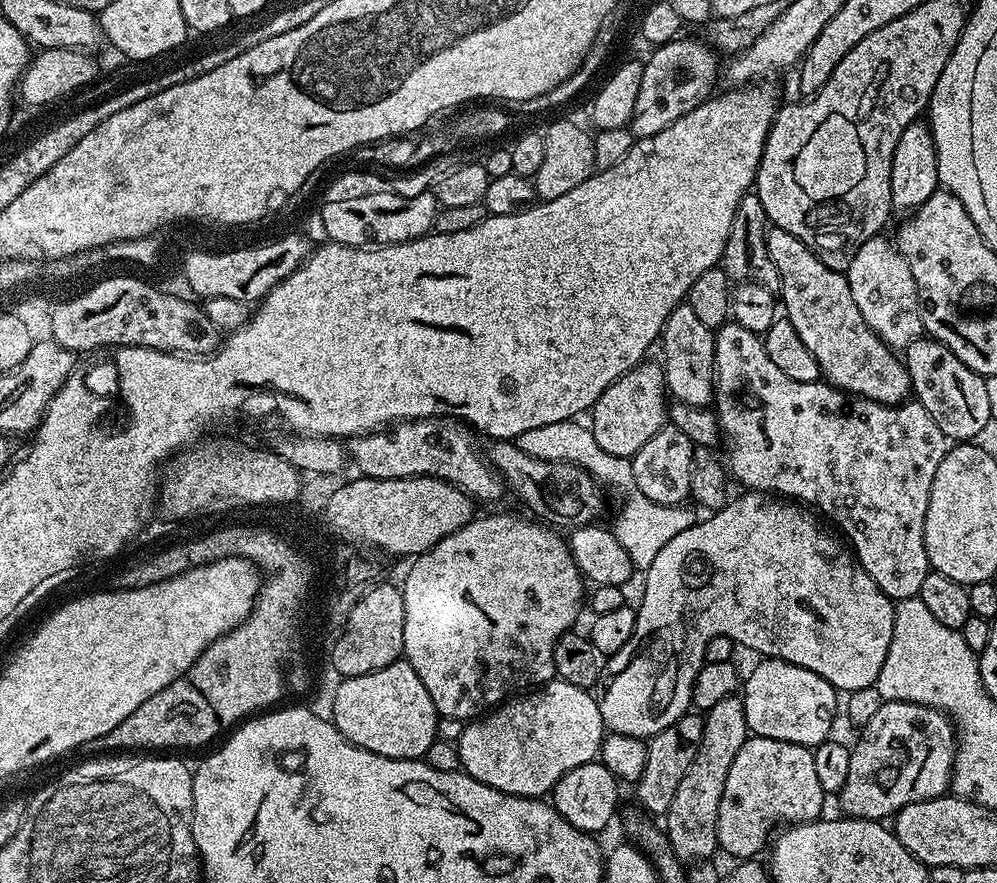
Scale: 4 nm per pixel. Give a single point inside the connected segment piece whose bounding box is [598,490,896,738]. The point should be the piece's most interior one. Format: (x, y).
(761, 569)

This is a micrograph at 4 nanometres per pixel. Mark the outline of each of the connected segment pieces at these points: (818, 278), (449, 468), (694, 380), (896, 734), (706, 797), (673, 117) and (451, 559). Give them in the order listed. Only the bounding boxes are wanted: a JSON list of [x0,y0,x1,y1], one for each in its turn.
[[768,228,912,404],[350,418,506,501],[658,302,716,408],[838,700,956,822],[662,695,750,862],[630,38,717,137],[402,515,586,722]]

